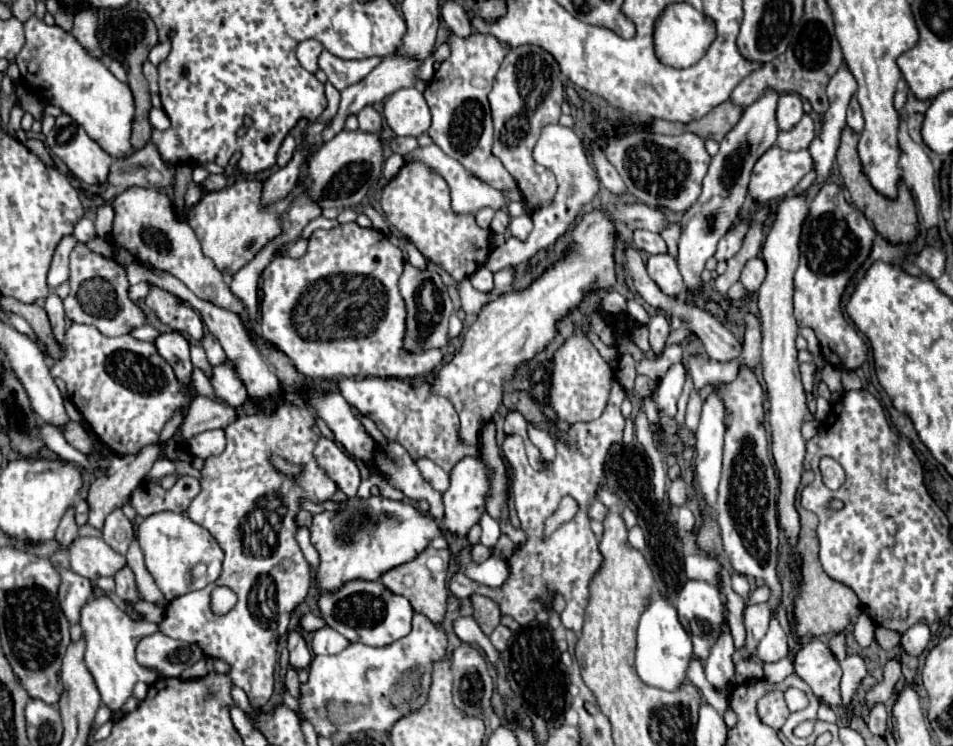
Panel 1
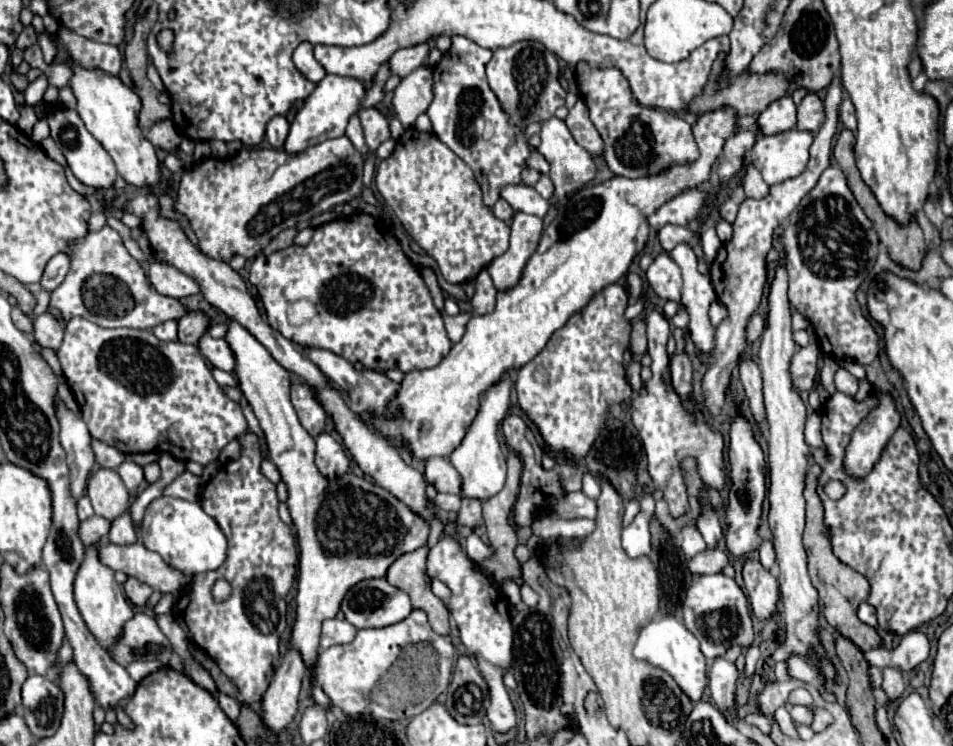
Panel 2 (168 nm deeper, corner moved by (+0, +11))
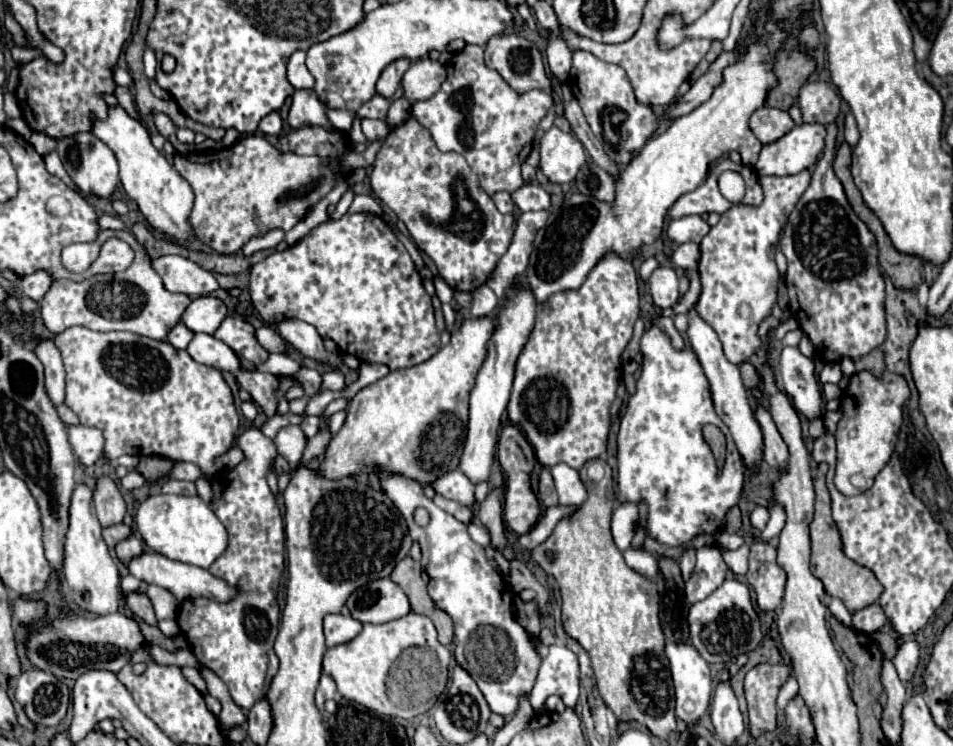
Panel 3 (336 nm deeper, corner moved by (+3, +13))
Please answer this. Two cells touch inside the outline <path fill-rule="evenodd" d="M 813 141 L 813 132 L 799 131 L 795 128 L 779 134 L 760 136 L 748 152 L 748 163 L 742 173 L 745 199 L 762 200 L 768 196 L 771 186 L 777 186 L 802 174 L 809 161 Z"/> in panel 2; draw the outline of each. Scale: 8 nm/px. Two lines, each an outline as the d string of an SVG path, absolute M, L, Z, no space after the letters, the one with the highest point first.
M795 128L779 132L779 134L760 136L758 142L755 142L754 147L748 152L748 163L759 170L762 179L768 186L777 186L802 174L809 161L813 141L813 132L799 131Z
M747 163L742 173L745 199L762 200L770 192L770 186L764 182L758 169Z

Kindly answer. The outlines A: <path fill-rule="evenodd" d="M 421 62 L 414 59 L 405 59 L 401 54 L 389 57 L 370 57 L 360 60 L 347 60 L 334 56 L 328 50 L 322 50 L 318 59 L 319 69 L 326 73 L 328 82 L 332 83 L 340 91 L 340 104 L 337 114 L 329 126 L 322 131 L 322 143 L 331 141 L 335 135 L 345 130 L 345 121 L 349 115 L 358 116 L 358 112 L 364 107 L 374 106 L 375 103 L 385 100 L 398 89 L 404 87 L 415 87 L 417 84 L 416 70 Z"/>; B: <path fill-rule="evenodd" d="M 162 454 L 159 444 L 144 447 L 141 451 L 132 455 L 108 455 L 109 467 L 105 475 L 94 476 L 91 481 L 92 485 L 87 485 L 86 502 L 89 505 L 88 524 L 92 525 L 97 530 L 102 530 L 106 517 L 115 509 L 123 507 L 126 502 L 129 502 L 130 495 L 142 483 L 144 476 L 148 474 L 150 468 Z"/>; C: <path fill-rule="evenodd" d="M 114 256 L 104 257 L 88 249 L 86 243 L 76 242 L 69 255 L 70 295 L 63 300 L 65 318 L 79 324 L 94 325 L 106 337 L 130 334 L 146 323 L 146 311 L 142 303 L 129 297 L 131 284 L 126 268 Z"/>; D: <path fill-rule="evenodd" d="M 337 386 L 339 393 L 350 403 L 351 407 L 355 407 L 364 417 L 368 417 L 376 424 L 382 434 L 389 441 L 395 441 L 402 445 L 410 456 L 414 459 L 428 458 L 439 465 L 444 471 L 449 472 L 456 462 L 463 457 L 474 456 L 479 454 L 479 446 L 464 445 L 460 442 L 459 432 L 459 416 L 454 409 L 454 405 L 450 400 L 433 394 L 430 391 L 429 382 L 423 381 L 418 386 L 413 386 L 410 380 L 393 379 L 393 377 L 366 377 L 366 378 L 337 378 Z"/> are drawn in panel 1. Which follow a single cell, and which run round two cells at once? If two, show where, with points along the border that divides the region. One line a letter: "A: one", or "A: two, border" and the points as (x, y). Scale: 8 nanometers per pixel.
A: two, border (383, 58), (358, 82), (354, 82), (340, 91)
B: one
C: one
D: one

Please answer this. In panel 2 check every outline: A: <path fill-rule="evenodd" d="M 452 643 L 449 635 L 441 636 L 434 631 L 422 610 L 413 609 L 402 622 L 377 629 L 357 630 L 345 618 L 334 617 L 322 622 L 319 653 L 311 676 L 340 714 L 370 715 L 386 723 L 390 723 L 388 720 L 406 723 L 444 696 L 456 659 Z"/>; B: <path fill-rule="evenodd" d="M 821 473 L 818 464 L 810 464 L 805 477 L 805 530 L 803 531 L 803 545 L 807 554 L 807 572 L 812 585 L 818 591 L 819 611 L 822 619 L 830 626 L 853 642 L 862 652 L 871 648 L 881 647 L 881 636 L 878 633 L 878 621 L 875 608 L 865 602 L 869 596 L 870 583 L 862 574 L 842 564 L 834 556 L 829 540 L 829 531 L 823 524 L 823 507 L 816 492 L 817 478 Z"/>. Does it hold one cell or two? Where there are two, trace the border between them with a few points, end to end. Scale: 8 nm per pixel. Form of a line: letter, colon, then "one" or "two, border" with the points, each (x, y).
A: two, border (357, 630), (349, 641), (330, 645), (325, 649), (319, 649)
B: two, border (864, 602), (859, 607), (859, 618), (863, 623), (876, 628)

